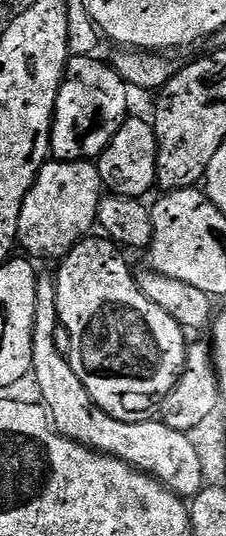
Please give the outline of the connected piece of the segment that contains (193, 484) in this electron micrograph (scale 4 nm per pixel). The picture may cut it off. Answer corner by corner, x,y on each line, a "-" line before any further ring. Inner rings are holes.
52,278
37,280
37,309
31,315
31,371
37,374
37,383
41,386
40,398
49,409
53,426
85,447
92,447
103,455
114,455
117,459
137,467
140,471
152,473
166,487
177,495
192,497
204,484
204,469
201,468
199,454
190,436
183,431
168,427
163,421
126,421
111,417
87,393
80,374
61,356
57,348
57,284

